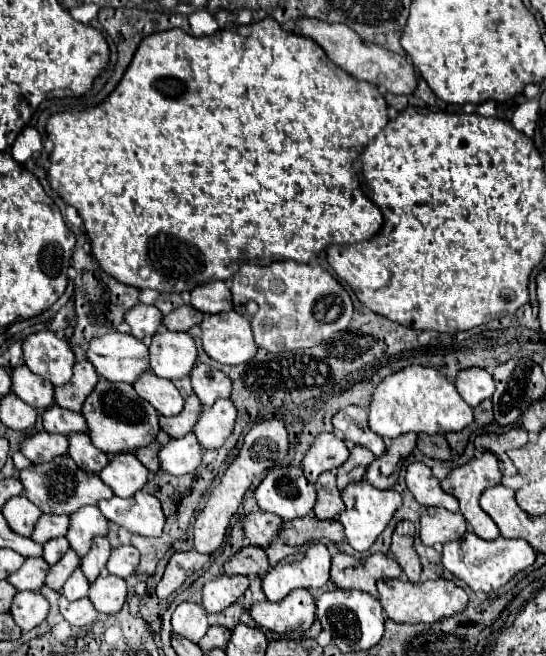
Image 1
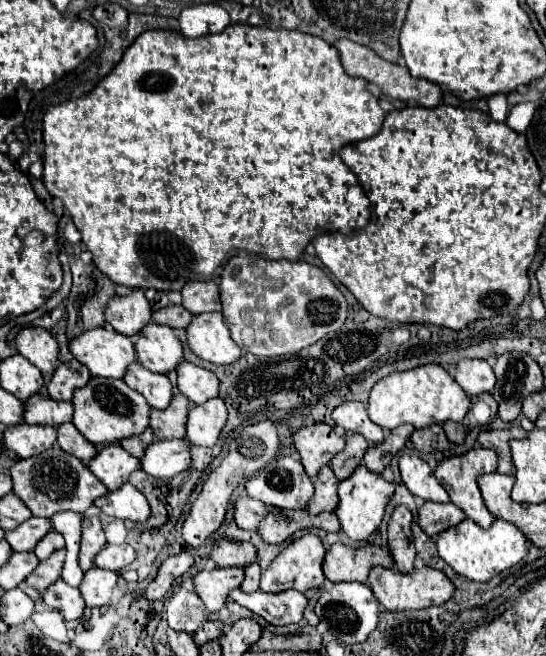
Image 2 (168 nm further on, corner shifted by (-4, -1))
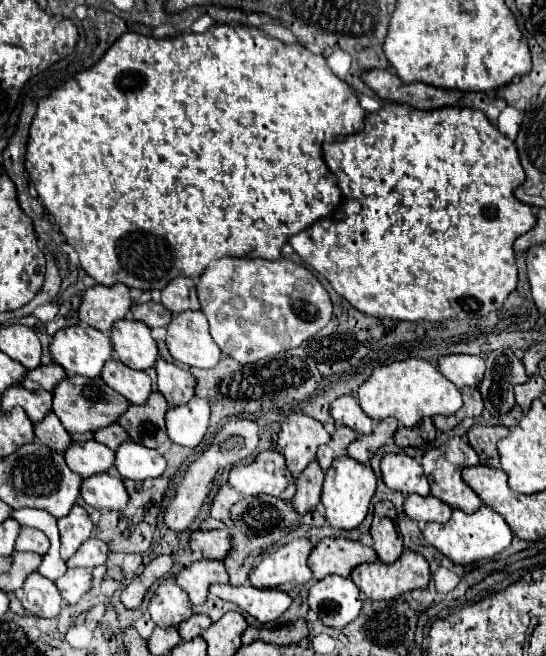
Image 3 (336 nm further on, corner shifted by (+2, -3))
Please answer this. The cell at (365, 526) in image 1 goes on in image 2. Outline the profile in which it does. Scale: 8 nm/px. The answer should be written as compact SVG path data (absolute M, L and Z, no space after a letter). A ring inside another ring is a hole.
M356 467L354 473L338 483L338 507L336 507L336 515L340 519L342 531L352 539L352 541L364 541L370 537L370 533L380 525L382 517L384 517L384 509L388 499L394 493L394 485L388 483L382 475L368 471L366 467Z

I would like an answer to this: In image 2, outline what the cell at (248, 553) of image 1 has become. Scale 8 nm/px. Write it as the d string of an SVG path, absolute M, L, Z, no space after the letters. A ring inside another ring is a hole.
M218 539L212 545L210 557L220 567L246 567L256 561L256 549L252 543L246 543L246 541Z

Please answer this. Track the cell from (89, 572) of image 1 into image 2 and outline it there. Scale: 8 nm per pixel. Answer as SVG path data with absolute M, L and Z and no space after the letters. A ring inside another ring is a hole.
M82 515L82 541L80 541L80 553L78 553L78 565L82 567L82 571L88 571L90 567L94 567L92 559L104 547L104 543L106 539L104 539L100 519Z

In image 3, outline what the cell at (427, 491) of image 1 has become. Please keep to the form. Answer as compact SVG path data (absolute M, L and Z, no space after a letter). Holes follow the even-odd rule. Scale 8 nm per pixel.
M388 453L382 457L382 479L386 487L392 491L400 491L404 495L430 495L430 485L424 477L422 465L408 457L406 453Z

